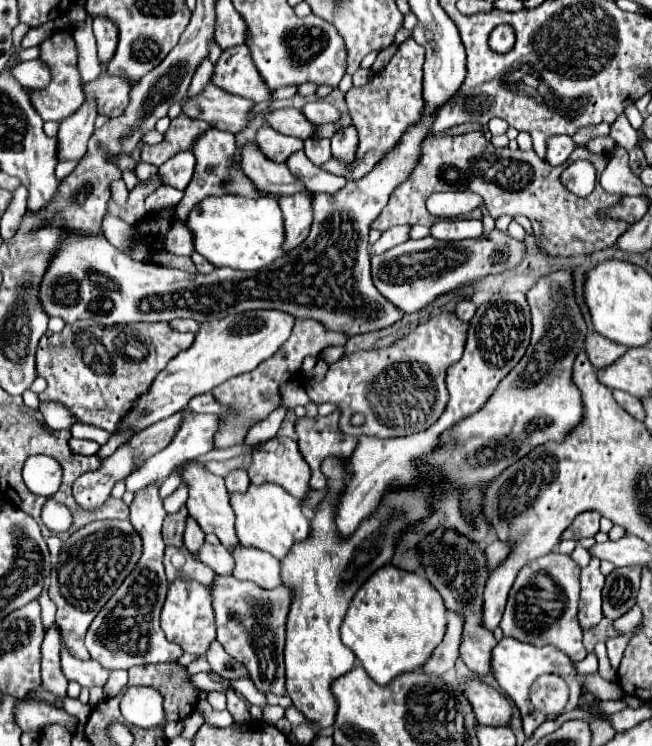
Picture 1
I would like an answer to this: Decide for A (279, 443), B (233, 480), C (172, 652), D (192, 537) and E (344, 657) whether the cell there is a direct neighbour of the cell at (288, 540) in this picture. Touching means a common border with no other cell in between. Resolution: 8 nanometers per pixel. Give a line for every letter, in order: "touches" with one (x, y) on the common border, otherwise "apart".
A: touches (279, 486)
B: touches (241, 492)
C: apart
D: apart
E: touches (299, 541)

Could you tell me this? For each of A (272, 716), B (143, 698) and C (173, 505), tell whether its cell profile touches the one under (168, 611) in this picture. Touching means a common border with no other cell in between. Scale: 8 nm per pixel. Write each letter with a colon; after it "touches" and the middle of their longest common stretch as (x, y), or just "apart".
A: apart
B: apart
C: apart

